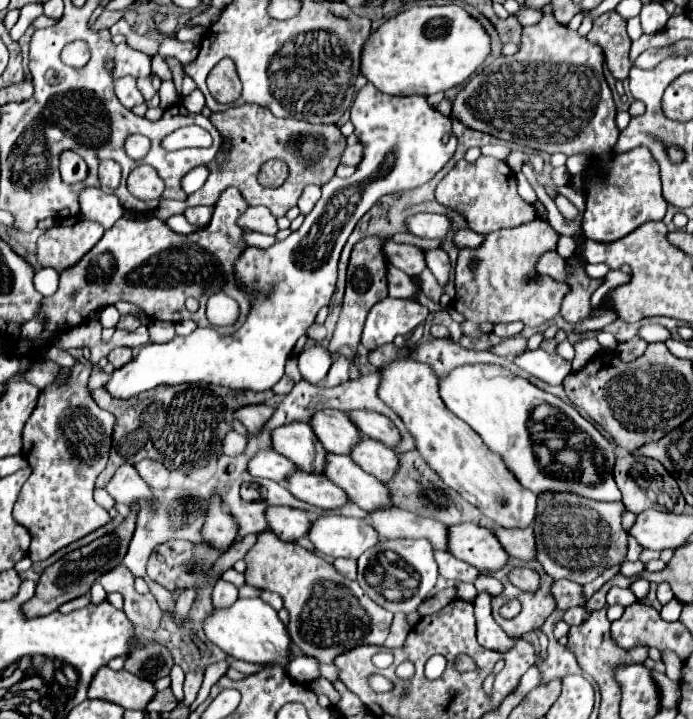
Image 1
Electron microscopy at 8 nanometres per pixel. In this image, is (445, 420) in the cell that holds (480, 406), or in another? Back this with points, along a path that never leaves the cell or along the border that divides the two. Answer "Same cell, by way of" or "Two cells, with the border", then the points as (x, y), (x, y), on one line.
Two cells, with the border (439, 381), (440, 396), (444, 404), (458, 418), (461, 418), (468, 424), (472, 430), (475, 430), (476, 434), (480, 435), (480, 438), (487, 446)

